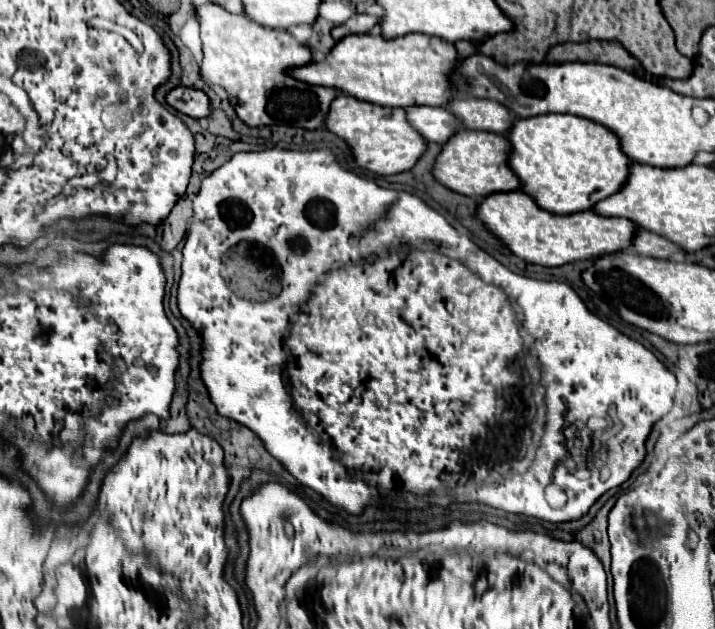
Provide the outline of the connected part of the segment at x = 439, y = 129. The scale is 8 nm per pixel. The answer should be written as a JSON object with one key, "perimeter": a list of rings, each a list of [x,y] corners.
{"perimeter":[[[418,106],[406,110],[408,120],[412,120],[412,126],[430,142],[446,144],[446,140],[450,140],[462,128],[462,122],[446,108]]]}

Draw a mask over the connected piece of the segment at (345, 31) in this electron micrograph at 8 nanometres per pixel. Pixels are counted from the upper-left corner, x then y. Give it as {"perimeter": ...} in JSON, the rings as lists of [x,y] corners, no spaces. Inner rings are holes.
{"perimeter":[[[356,14],[352,16],[348,22],[344,22],[342,26],[336,26],[332,30],[332,38],[336,42],[340,42],[344,36],[350,36],[350,34],[364,34],[364,32],[370,32],[374,26],[380,24],[380,18],[378,16],[368,16],[368,14]]]}

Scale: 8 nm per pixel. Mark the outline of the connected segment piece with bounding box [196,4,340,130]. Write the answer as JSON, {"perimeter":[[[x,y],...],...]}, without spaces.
{"perimeter":[[[204,4],[196,10],[204,44],[202,76],[228,90],[230,102],[248,126],[288,124],[306,130],[324,126],[330,104],[340,90],[304,84],[288,74],[292,68],[312,62],[312,50],[306,44],[296,42],[286,30],[264,28],[248,16],[230,14],[216,4]]]}

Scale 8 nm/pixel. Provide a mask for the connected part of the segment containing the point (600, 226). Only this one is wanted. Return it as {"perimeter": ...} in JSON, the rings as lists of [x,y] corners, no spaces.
{"perimeter":[[[522,190],[490,194],[478,206],[478,218],[494,232],[516,256],[540,266],[562,266],[576,260],[594,260],[632,246],[638,224],[628,218],[604,218],[596,212],[578,212],[570,216],[552,214],[540,208],[532,196]]]}

